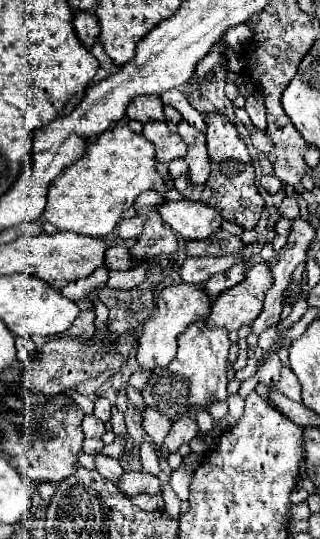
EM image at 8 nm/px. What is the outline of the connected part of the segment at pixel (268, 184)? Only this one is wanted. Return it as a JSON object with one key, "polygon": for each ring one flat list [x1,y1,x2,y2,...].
{"polygon":[[264,175,262,179,260,179,260,185,262,185,262,189,264,191,268,191,268,193,278,193,280,191,280,187,282,187,282,183,280,183,280,179,276,179,274,175]]}

